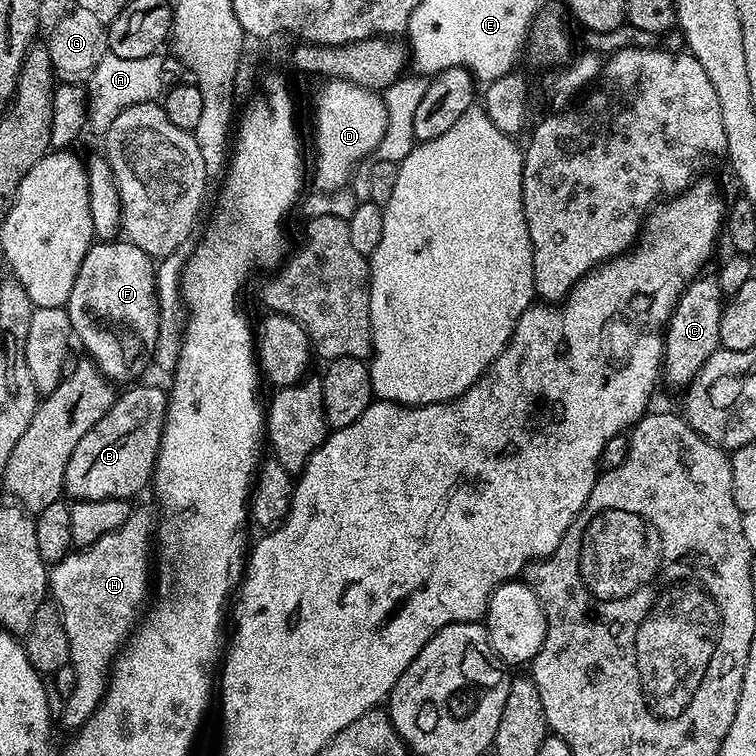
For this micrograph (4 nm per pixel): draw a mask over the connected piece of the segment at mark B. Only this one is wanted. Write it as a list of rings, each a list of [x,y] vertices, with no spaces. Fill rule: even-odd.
[[[145,382],[137,383],[135,386],[129,387],[129,392],[121,391],[117,395],[115,402],[110,406],[108,413],[103,416],[93,428],[86,430],[86,434],[82,434],[82,438],[78,441],[78,446],[74,446],[74,452],[70,454],[70,462],[66,462],[66,474],[64,475],[64,489],[65,493],[72,495],[73,501],[77,500],[126,500],[131,501],[132,496],[136,496],[145,487],[149,487],[152,472],[156,469],[156,455],[160,449],[160,439],[162,438],[162,430],[164,429],[164,415],[168,409],[168,394],[162,387],[155,388],[152,384],[144,384]]]

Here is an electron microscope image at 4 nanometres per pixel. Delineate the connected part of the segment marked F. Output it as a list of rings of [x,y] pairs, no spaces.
[[[124,238],[93,243],[86,258],[82,258],[66,307],[75,339],[80,339],[81,346],[88,348],[92,363],[109,380],[127,385],[143,377],[140,375],[148,360],[150,364],[153,359],[156,339],[160,336],[153,257]]]

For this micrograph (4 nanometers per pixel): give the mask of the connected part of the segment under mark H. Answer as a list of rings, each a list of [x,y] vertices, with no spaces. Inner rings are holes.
[[[111,532],[90,546],[76,548],[51,565],[48,573],[50,596],[60,609],[62,626],[66,626],[66,638],[70,642],[68,662],[76,675],[74,694],[63,701],[64,724],[71,730],[80,729],[104,699],[112,662],[132,635],[145,607],[148,562],[150,552],[124,552],[124,546],[120,546]]]

